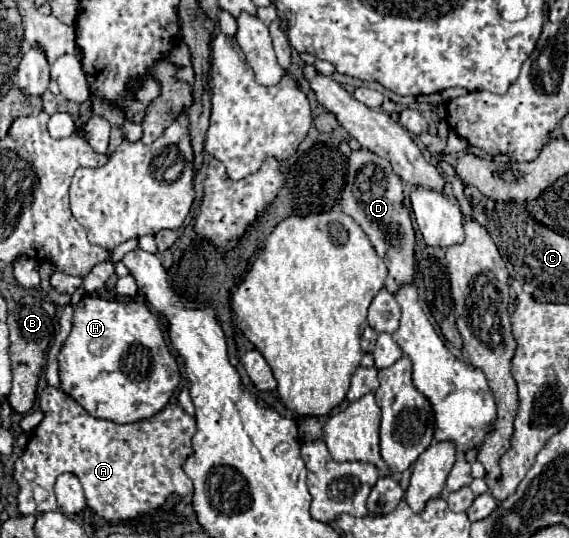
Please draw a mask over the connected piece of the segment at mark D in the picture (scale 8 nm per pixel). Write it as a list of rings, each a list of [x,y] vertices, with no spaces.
[[[360,148],[348,158],[348,178],[342,192],[342,210],[352,216],[370,238],[378,256],[388,266],[386,288],[396,292],[402,284],[412,282],[414,274],[414,228],[408,208],[404,206],[404,182],[394,174],[388,160]]]

